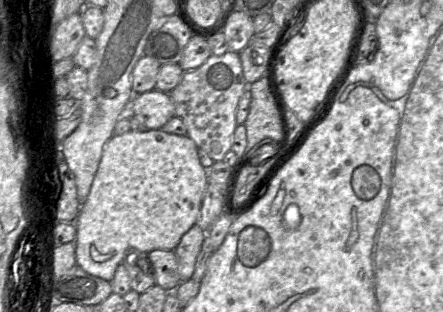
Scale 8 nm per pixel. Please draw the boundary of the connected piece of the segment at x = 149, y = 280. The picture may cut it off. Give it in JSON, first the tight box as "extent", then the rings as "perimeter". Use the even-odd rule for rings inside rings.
{"extent":[122,249,156,294],"perimeter":[[[128,249],[124,253],[122,263],[128,271],[132,290],[141,294],[156,284],[154,268],[148,253]]]}

